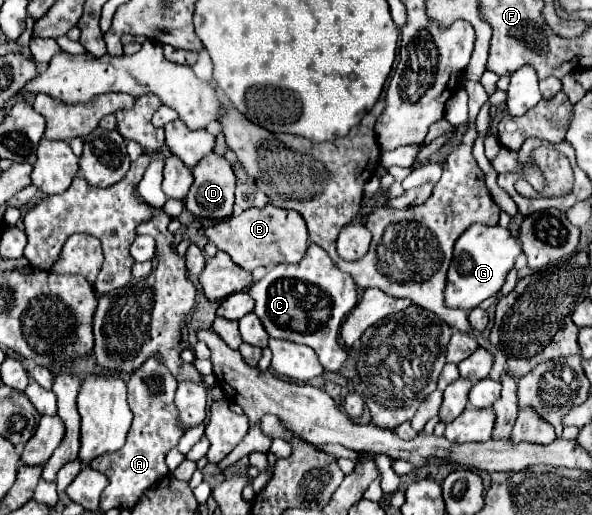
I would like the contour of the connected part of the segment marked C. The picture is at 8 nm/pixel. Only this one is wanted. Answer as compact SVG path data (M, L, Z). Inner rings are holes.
M310 245L300 263L276 265L248 287L248 295L256 301L254 313L270 337L312 347L324 371L338 371L342 367L348 353L340 345L338 335L344 317L356 305L356 285L348 273L332 265L326 251Z

